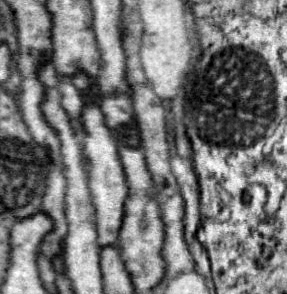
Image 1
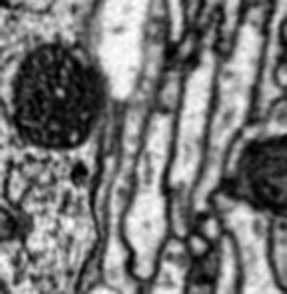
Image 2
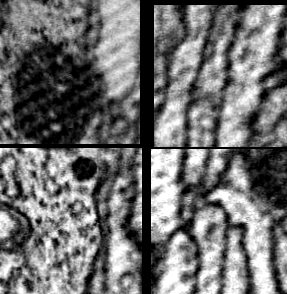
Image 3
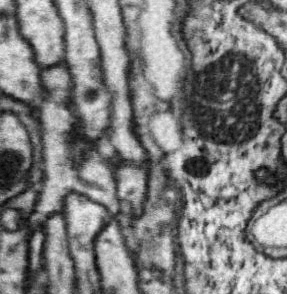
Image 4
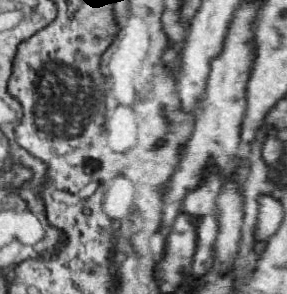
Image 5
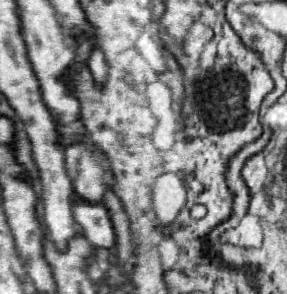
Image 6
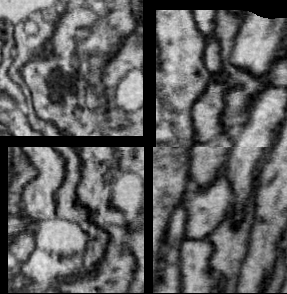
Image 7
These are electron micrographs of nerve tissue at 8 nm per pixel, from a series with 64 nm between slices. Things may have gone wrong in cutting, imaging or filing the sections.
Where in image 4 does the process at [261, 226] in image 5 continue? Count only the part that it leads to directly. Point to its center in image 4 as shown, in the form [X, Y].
[10, 219]

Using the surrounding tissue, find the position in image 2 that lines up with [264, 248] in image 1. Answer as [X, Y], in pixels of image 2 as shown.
[22, 248]

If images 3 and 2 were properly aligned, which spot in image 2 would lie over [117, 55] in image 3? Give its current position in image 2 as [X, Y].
[121, 58]

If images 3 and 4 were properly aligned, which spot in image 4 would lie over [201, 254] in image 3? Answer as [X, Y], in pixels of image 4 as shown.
[92, 253]

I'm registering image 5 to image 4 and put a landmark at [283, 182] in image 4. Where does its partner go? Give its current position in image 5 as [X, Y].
[3, 182]

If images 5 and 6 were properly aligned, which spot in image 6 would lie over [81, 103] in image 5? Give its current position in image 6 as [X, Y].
[205, 103]

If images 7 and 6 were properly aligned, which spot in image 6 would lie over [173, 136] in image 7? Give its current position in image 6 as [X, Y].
[125, 127]

